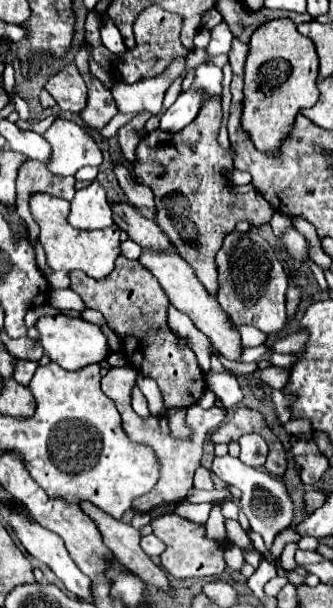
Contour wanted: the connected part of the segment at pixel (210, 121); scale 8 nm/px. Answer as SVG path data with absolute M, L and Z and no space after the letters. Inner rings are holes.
M203 98L203 106L195 122L187 124L177 134L147 134L137 146L135 180L149 186L157 198L157 224L171 238L177 254L195 270L199 282L207 288L211 296L217 294L217 264L215 254L221 248L223 238L235 228L239 220L247 220L253 226L267 224L273 216L271 204L259 194L235 194L231 190L231 180L227 174L233 170L233 152L223 150L217 144L217 132L221 126L221 100ZM175 170L175 172L169 172ZM189 176L197 182L189 182ZM185 194L187 202L179 208L167 208L163 202L167 196Z

